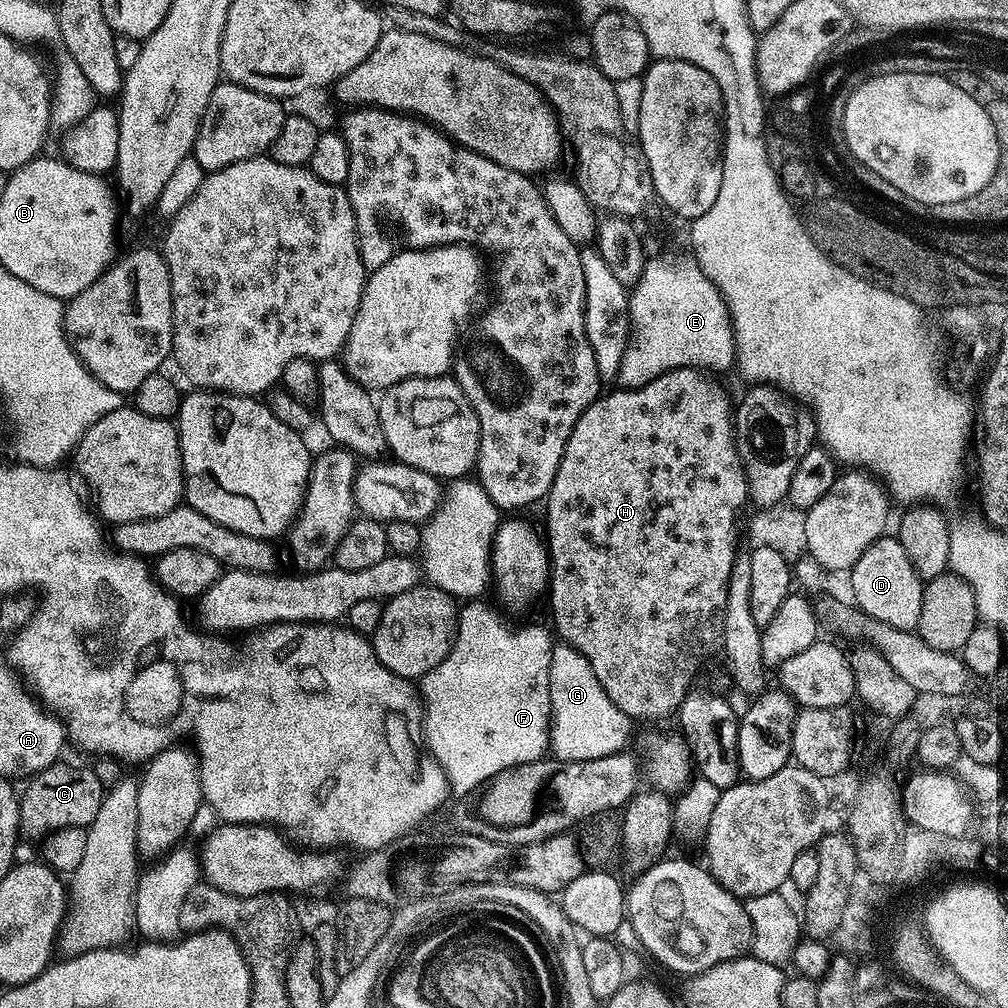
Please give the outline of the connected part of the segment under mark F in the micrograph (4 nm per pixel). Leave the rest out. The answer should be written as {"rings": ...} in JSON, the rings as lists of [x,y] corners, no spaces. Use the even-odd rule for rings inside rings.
{"rings":[[[468,602],[459,609],[456,641],[452,643],[450,654],[446,654],[446,658],[442,658],[442,662],[427,672],[418,684],[424,705],[422,736],[427,751],[448,775],[448,787],[453,797],[475,793],[502,770],[541,759],[550,748],[553,633],[540,624],[511,632],[490,605],[480,603],[484,602]]]}

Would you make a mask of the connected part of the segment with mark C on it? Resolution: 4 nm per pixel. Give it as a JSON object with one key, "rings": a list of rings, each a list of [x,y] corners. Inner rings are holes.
{"rings":[[[57,762],[46,770],[37,772],[27,781],[28,784],[19,793],[20,797],[20,830],[26,837],[49,836],[54,830],[62,830],[70,826],[87,828],[98,818],[98,806],[102,806],[102,798],[106,786],[92,772],[91,767],[79,768],[76,764]]]}

